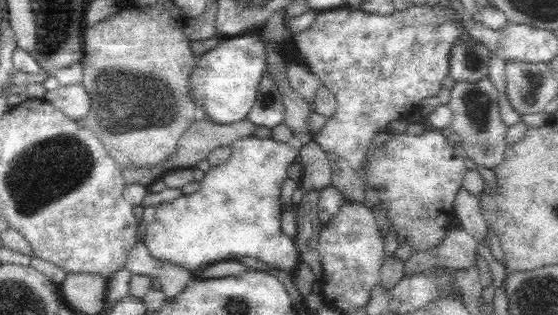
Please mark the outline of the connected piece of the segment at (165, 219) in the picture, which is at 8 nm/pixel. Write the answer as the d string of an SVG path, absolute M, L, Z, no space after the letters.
M299 131L288 141L278 141L269 138L253 136L237 139L231 144L229 160L216 167L211 167L199 182L199 188L189 194L181 195L171 202L163 202L156 206L154 220L146 226L142 242L149 249L149 255L158 260L169 261L181 265L193 274L198 268L205 265L251 256L267 264L269 268L287 272L291 276L297 270L300 254L296 242L283 233L281 229L282 204L281 191L287 169L297 162L299 150L309 143L309 133Z

